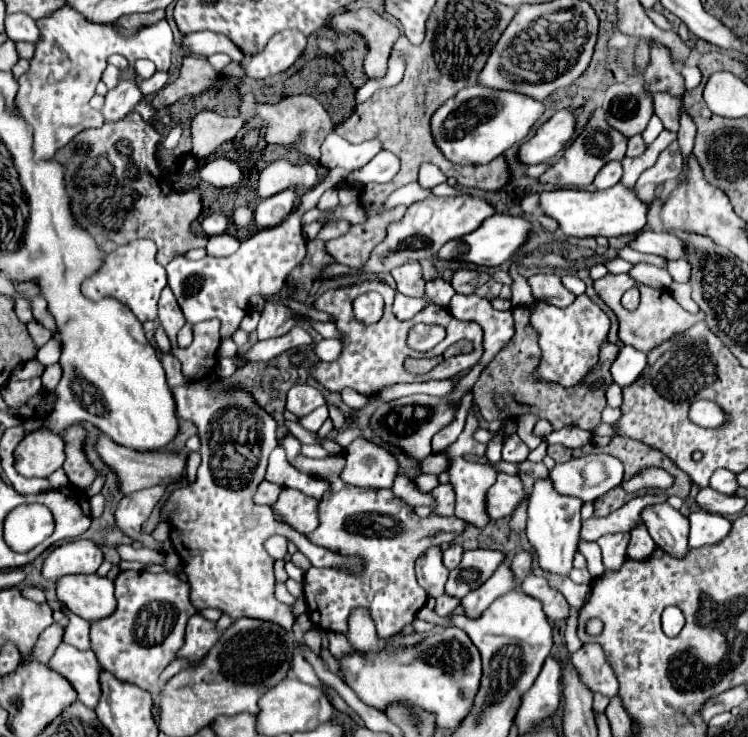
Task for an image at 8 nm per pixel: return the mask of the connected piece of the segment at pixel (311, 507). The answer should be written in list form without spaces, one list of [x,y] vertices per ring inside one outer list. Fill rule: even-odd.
[[[285,488],[277,502],[271,506],[273,514],[279,516],[285,524],[295,528],[301,534],[309,534],[319,526],[317,516],[317,500],[311,496],[305,496],[299,490]]]

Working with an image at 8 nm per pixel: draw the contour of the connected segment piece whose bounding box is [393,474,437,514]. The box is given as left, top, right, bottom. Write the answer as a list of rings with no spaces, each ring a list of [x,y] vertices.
[[[399,474],[399,476],[395,478],[393,492],[395,492],[395,496],[399,496],[401,500],[405,500],[409,506],[427,506],[427,508],[431,508],[431,514],[435,512],[437,502],[435,502],[433,494],[431,494],[431,492],[427,492],[427,494],[425,494],[425,492],[419,492],[419,488],[417,488],[415,482],[413,482],[413,478],[409,478],[407,474]]]

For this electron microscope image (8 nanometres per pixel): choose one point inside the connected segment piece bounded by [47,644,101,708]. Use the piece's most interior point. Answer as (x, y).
(82, 670)

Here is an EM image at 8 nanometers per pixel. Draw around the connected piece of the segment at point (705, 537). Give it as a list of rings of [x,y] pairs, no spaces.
[[[693,512],[689,514],[689,546],[691,548],[699,548],[705,544],[715,544],[721,538],[725,538],[731,530],[731,522],[721,516],[721,514],[713,514],[713,512]]]

